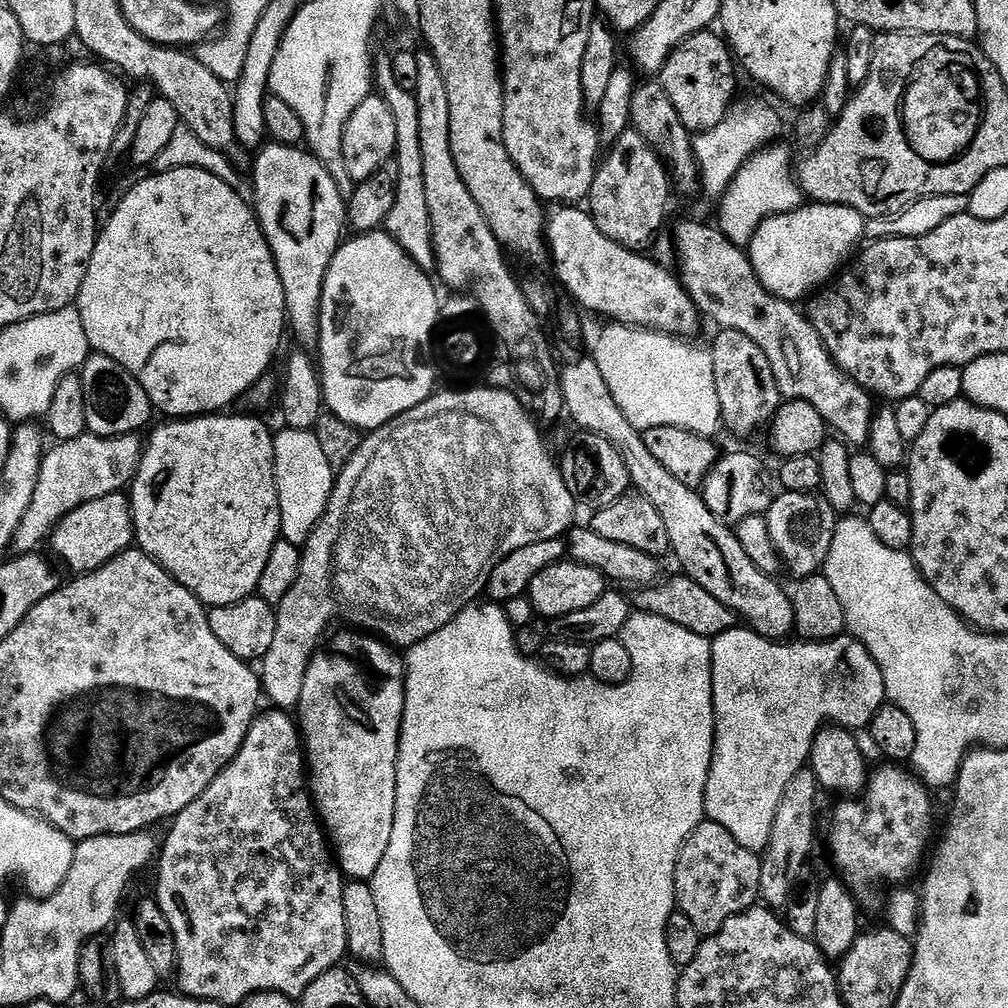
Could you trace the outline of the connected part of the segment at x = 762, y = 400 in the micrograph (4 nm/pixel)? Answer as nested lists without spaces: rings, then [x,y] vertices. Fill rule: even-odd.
[[[720,330],[712,340],[710,355],[716,393],[720,403],[720,418],[723,427],[748,436],[760,423],[767,421],[778,407],[778,393],[772,372],[768,369],[766,358],[750,338],[744,334]]]

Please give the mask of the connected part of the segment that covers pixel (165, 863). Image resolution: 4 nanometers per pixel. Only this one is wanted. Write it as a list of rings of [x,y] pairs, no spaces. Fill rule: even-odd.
[[[271,710],[263,716],[257,715],[244,733],[244,740],[231,759],[209,779],[204,789],[179,814],[171,817],[168,833],[158,848],[156,864],[156,893],[154,899],[168,923],[168,935],[176,948],[175,975],[180,975],[179,991],[195,1000],[213,1000],[222,1006],[239,1006],[247,996],[259,992],[280,992],[289,998],[303,996],[306,986],[324,972],[333,971],[340,959],[345,959],[348,950],[346,918],[344,917],[345,881],[334,863],[333,853],[326,843],[325,833],[311,811],[304,809],[299,800],[302,788],[302,741],[298,724],[287,711]]]

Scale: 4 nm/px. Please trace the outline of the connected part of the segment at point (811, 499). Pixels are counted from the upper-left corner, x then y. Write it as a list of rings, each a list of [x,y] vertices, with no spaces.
[[[781,491],[781,496],[777,495],[768,507],[766,521],[768,525],[769,538],[772,539],[776,553],[782,561],[783,567],[788,567],[796,575],[796,578],[805,576],[815,576],[824,567],[824,560],[828,557],[828,547],[832,541],[833,521],[824,517],[826,505],[819,495],[811,492],[790,492]]]

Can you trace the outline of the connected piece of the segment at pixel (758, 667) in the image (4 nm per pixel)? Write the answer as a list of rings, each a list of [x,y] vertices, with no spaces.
[[[737,626],[726,630],[721,636],[715,637],[712,643],[712,705],[716,719],[716,741],[712,747],[712,764],[708,768],[708,781],[704,791],[704,814],[718,826],[722,826],[744,848],[751,852],[763,853],[768,846],[768,839],[772,836],[772,822],[778,802],[794,774],[800,772],[808,764],[808,752],[811,750],[812,740],[816,733],[825,725],[840,725],[849,730],[867,729],[871,720],[881,707],[886,704],[882,670],[870,658],[864,644],[859,644],[850,634],[841,634],[832,640],[806,640],[803,642],[781,642],[767,640],[747,626]]]

